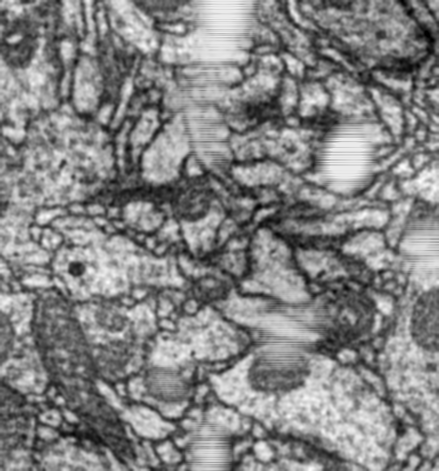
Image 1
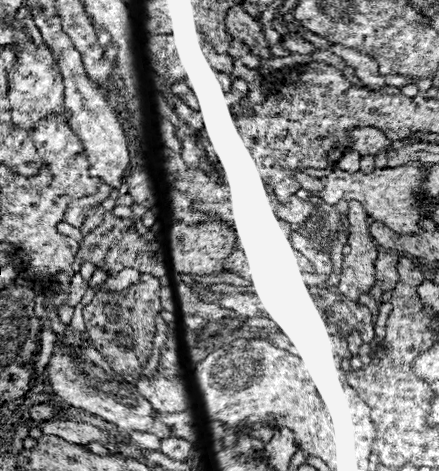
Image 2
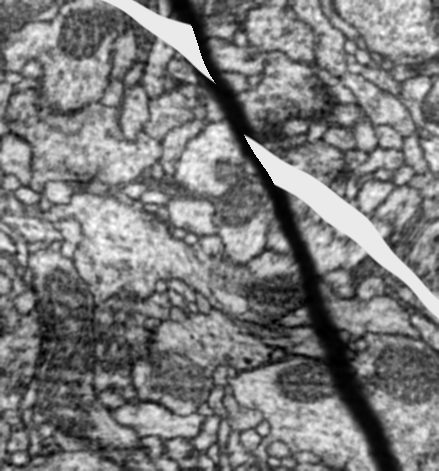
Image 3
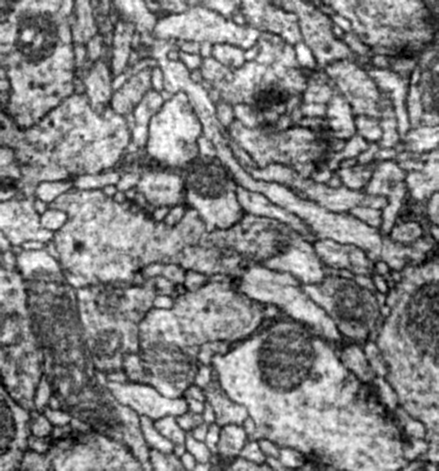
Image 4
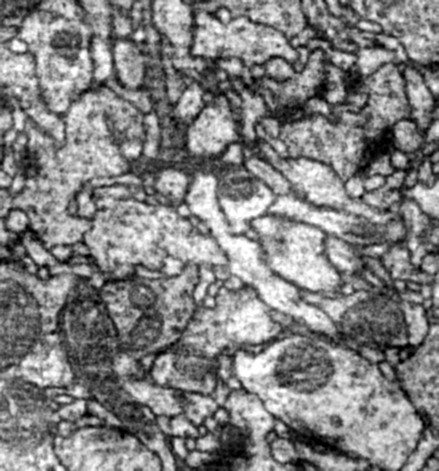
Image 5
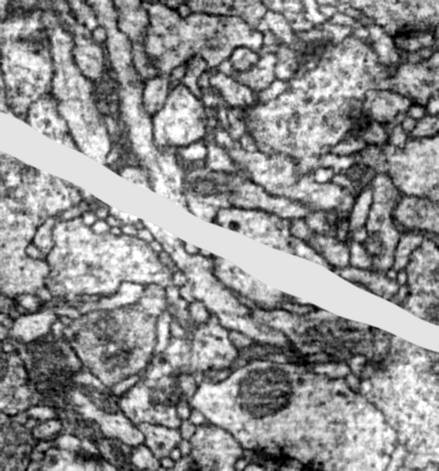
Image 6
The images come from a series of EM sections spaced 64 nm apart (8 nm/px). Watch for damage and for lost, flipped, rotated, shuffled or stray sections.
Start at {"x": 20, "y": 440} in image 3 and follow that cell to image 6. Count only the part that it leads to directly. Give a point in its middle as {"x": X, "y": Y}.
{"x": 47, "y": 431}

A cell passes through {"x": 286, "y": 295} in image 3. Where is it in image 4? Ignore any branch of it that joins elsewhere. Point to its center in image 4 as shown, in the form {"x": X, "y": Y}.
{"x": 100, "y": 242}

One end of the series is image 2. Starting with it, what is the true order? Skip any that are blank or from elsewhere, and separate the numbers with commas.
2, 6, 5, 1, 4, 3

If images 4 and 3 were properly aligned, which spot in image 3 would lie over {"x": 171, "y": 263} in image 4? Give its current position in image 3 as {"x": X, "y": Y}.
{"x": 186, "y": 281}

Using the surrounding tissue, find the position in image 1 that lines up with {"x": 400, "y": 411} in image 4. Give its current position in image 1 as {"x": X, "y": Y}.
{"x": 399, "y": 403}

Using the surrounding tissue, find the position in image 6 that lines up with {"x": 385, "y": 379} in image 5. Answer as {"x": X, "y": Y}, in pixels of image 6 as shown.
{"x": 354, "y": 393}

